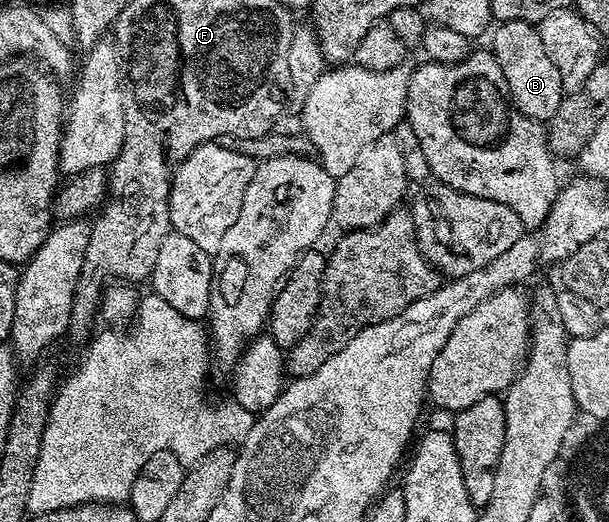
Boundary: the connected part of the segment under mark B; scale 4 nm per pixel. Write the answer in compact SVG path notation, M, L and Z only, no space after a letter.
M503 21L496 28L492 30L491 52L503 71L503 79L507 79L511 104L531 120L548 123L559 111L563 90L555 63L543 51L543 39L539 39L536 28L528 21Z

